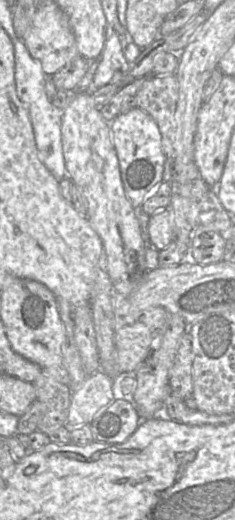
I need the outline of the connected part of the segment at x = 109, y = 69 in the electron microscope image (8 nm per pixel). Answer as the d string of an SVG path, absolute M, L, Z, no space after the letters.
M108 28L108 38L93 76L91 90L110 84L114 73L118 70L128 72L130 63L124 57L119 34Z

